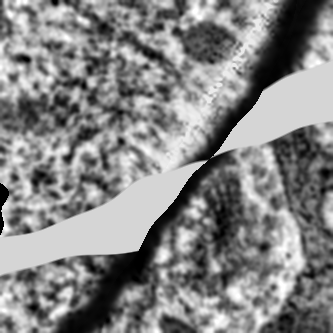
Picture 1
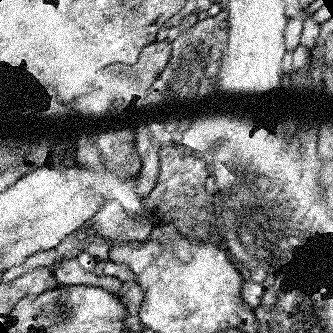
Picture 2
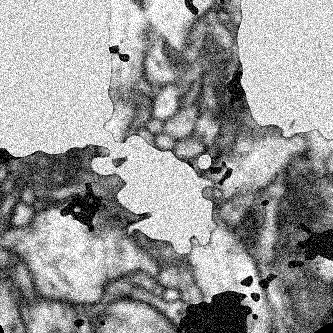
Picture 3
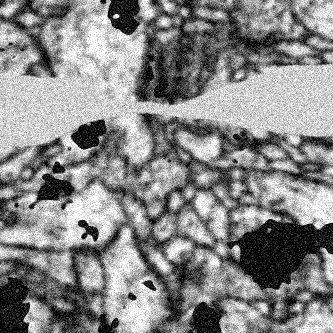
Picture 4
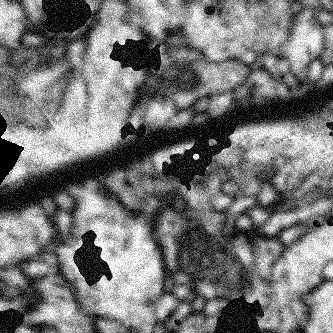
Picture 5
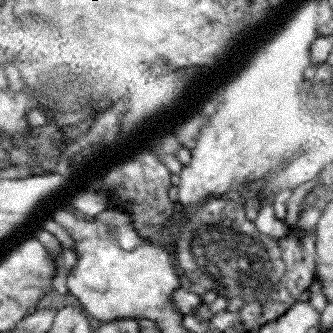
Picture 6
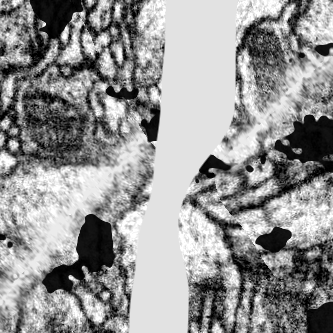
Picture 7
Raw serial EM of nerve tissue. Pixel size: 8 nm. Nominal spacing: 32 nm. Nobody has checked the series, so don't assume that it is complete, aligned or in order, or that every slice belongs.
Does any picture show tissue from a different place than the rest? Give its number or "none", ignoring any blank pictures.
1

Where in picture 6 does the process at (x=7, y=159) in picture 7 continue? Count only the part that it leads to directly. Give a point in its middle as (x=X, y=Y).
(x=184, y=301)

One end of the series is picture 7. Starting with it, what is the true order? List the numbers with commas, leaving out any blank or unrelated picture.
7, 4, 5, 3, 2, 6

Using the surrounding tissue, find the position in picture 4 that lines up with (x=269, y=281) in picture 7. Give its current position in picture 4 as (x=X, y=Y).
(x=45, y=278)

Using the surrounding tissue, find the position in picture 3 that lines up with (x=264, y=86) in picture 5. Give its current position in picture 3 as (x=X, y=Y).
(x=230, y=45)

